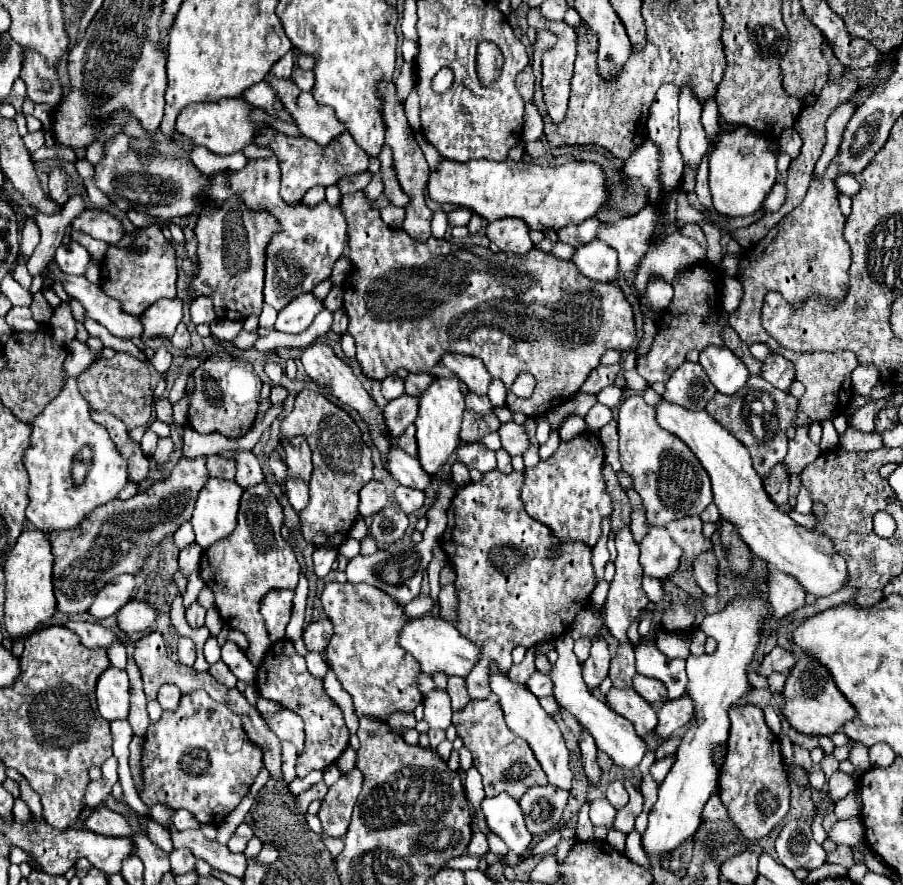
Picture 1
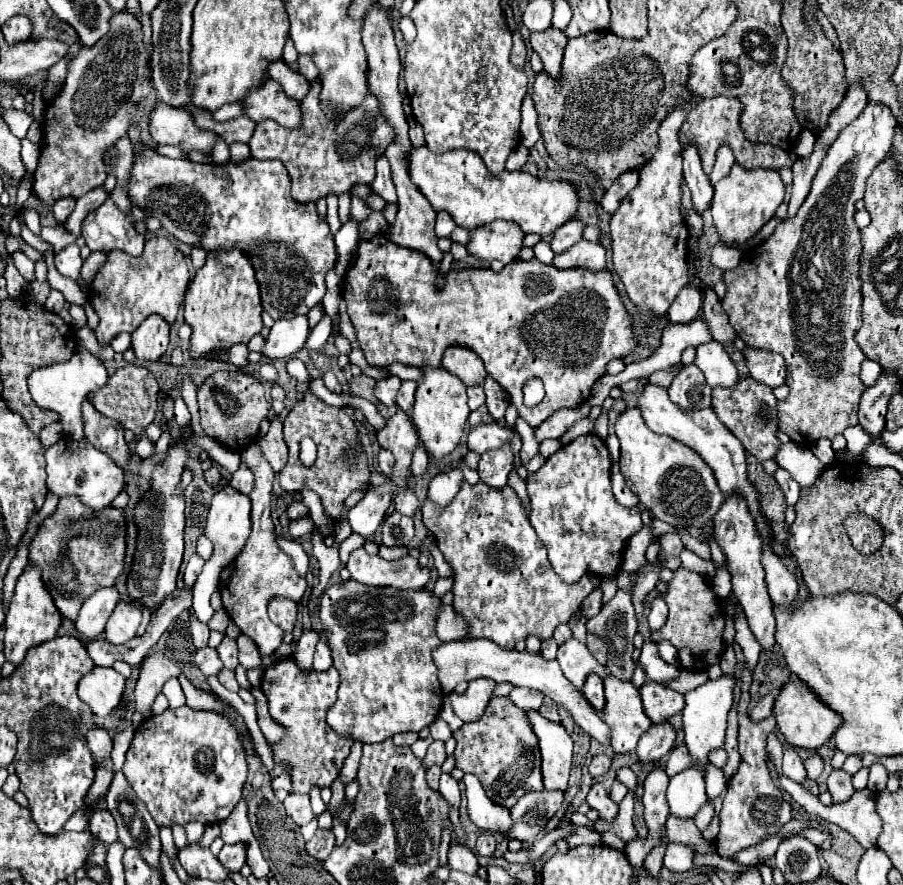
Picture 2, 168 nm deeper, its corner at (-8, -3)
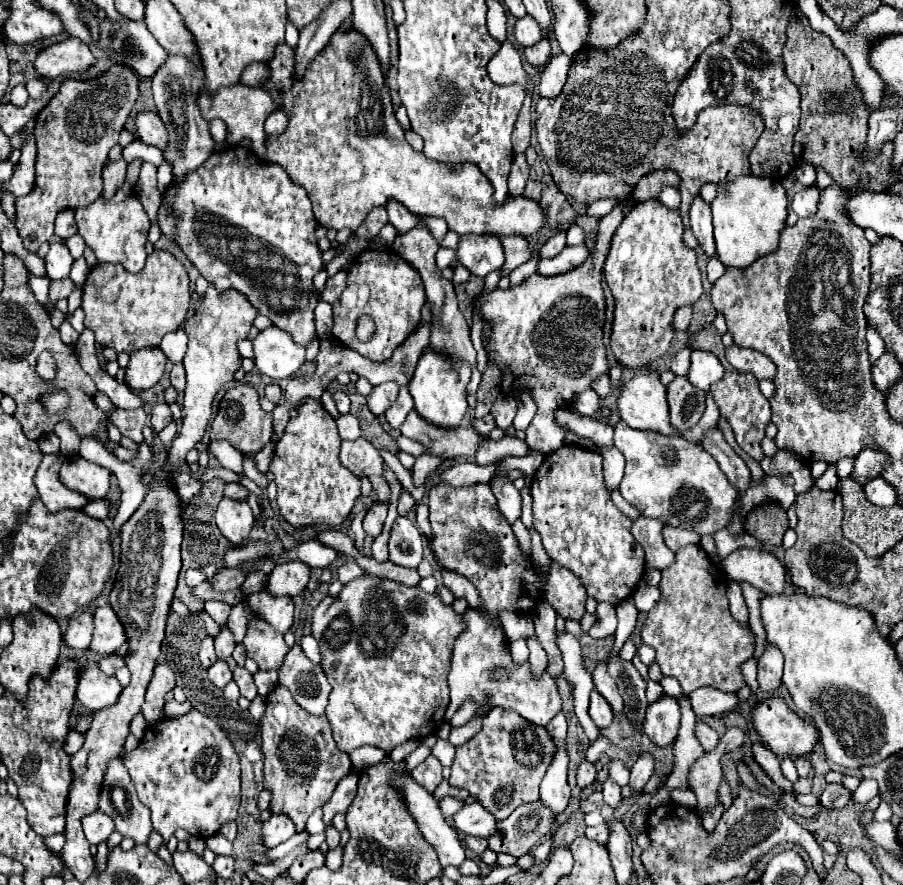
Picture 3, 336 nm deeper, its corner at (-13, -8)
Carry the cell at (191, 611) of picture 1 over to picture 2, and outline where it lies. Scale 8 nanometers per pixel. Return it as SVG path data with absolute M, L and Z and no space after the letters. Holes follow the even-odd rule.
M191 615L189 621L191 621L191 637L193 637L195 647L197 649L205 647L207 641L209 641L209 627L207 627L207 623L201 623L195 615Z

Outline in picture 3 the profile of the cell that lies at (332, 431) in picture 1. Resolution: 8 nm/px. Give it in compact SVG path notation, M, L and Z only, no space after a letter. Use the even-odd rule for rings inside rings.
M312 398L304 400L298 414L290 418L282 438L274 446L270 472L278 488L276 504L282 518L294 528L306 526L340 526L352 512L360 496L360 478L344 470L338 462L340 436L334 418Z

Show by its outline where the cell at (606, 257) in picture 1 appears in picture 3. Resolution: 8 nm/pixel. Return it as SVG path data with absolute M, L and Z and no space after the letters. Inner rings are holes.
M580 244L580 246L566 246L564 252L560 252L560 256L556 258L542 258L536 266L536 274L540 276L556 276L562 272L568 272L576 266L580 266L586 258L590 256L590 250Z

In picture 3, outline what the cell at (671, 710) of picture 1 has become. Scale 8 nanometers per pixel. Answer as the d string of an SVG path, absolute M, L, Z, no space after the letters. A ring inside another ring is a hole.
M644 754L638 758L638 762L632 766L630 772L630 782L628 786L634 790L634 794L644 794L644 786L648 782L648 778L654 772L654 758L650 754Z

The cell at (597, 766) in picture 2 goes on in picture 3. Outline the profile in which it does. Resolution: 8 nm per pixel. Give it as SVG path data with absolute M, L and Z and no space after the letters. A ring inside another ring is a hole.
M580 762L578 770L576 770L576 784L578 784L580 788L586 788L586 786L590 786L590 784L594 782L594 778L596 778L594 764L590 764L590 762Z

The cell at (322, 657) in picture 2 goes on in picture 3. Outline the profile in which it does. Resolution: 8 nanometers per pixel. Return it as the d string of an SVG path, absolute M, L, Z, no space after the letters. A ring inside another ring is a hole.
M302 636L300 648L302 648L302 652L306 654L306 658L308 658L310 662L314 662L314 664L320 662L320 650L318 650L316 640L312 640L312 636Z

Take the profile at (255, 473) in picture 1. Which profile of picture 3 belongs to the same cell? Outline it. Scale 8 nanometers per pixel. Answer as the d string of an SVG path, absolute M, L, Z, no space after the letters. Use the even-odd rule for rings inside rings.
M226 484L224 496L226 496L226 498L232 498L232 500L246 500L248 490L246 490L242 484Z

